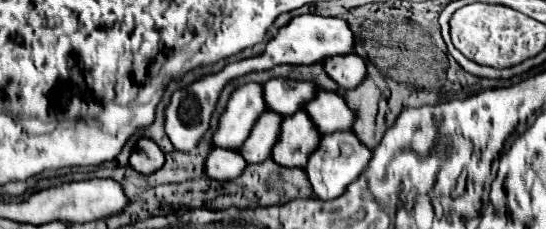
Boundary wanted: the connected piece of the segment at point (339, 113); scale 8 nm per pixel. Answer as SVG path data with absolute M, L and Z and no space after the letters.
M319 90L317 96L305 104L305 108L309 108L309 116L313 116L317 128L321 128L321 134L353 130L357 120L357 112L339 92L333 90Z

